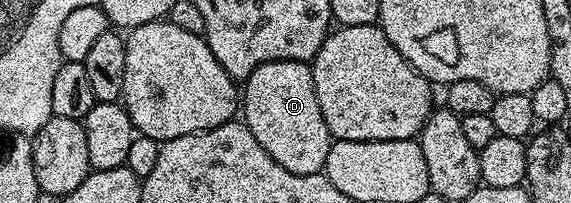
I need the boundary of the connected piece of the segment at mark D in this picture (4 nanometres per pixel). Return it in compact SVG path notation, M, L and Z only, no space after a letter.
M306 61L261 63L241 85L241 120L253 131L253 139L293 175L323 173L332 135L321 115L311 66Z

